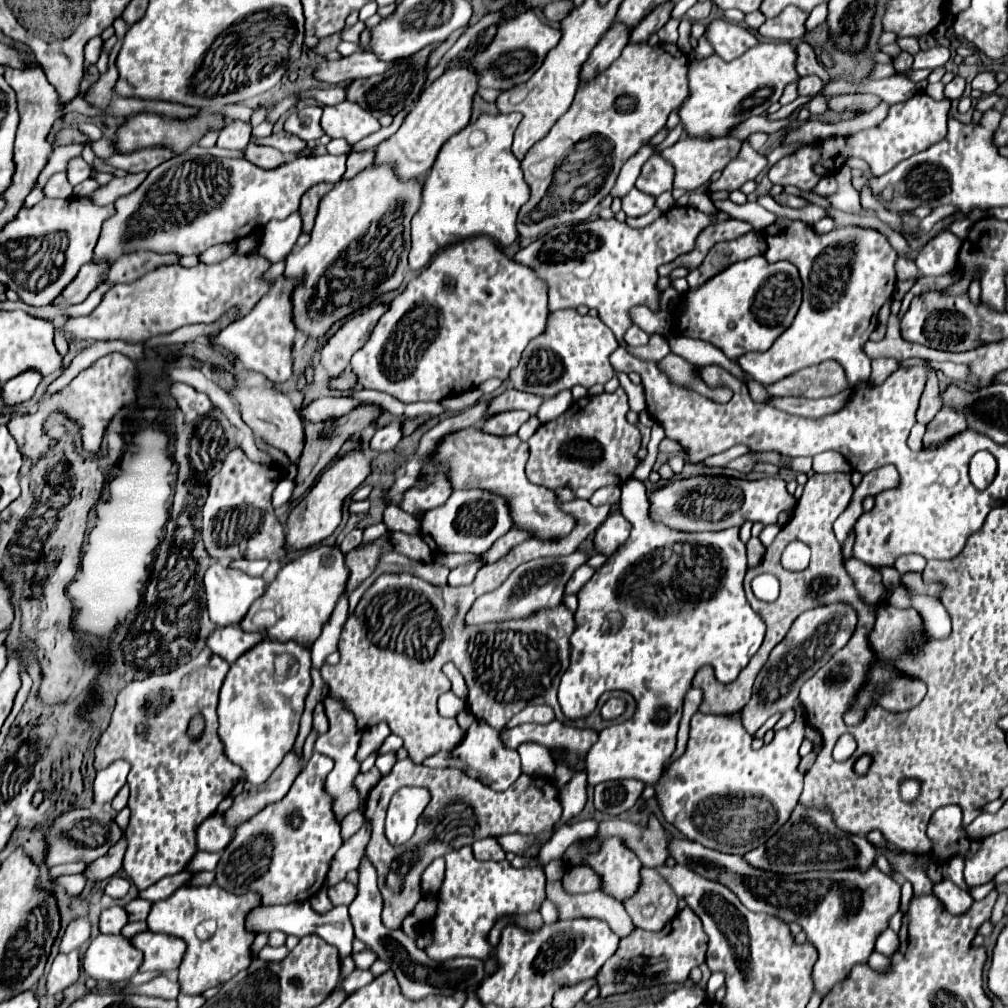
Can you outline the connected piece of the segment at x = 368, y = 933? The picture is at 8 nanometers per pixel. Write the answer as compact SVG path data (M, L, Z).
M366 855L360 859L360 865L358 865L358 875L360 875L360 881L358 881L358 895L354 899L354 903L349 905L349 915L354 928L354 935L364 941L376 955L378 959L386 961L390 965L390 969L394 971L398 983L400 983L400 989L406 997L426 997L430 993L440 993L440 995L450 995L458 989L466 989L470 985L478 985L482 983L482 979L486 977L486 963L482 959L450 959L450 961L444 961L442 965L432 961L418 945L416 945L416 939L406 935L402 927L394 929L394 931L388 931L384 925L382 925L381 913L382 913L382 895L378 891L378 877L376 877L376 871L374 871L374 865L366 859Z

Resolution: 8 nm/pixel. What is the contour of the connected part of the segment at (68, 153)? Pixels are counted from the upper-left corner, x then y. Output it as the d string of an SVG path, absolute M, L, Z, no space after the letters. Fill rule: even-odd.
M71 144L54 149L34 188L43 188L54 173L66 171L68 162L72 158L81 155L83 148L83 144Z

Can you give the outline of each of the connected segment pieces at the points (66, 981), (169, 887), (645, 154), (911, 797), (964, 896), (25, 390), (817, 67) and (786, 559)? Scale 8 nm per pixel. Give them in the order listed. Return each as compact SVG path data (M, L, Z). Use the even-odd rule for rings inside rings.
M78 951L58 955L50 967L48 977L46 977L48 995L62 993L66 987L74 985L78 979L80 979L80 955L78 955Z
M182 871L182 873L176 873L176 875L168 875L164 879L160 879L158 883L150 885L146 891L138 891L138 897L150 899L152 903L154 901L162 901L162 899L170 897L178 887L182 887L184 881L188 881L188 877L190 877L188 871Z
M646 145L646 147L642 147L634 157L630 157L630 159L626 161L626 165L622 167L622 171L620 171L620 175L618 175L618 181L616 181L614 189L610 191L612 197L620 197L620 195L624 195L626 191L630 191L630 189L634 187L634 183L636 183L636 179L638 179L638 175L640 175L642 163L644 163L650 155L656 155L656 145Z
M914 779L904 780L900 785L901 798L906 802L914 801L921 792L920 782Z
M948 879L936 883L936 885L934 885L934 893L936 893L936 897L946 905L946 909L948 909L952 915L962 915L962 913L966 913L966 909L972 907L972 903L974 903L974 899L972 899L970 893L958 889L958 887L956 887L952 881L948 881Z
M24 371L22 375L10 379L2 387L2 395L4 395L8 405L16 405L16 403L28 401L34 395L34 391L40 385L40 381L42 381L42 375L38 375L38 371Z
M802 41L802 43L796 47L796 51L798 51L798 61L796 61L796 71L798 71L798 75L818 75L818 77L828 85L828 79L830 79L830 77L828 77L826 69L822 67L822 63L818 61L812 45L808 45L806 41Z
M800 541L790 543L782 553L782 567L788 571L802 571L806 569L808 555L810 555L810 547L806 547L804 543Z

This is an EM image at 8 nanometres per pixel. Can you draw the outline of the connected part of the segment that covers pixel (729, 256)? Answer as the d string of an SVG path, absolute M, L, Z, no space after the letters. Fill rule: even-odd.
M750 231L738 239L732 241L722 241L716 243L710 249L710 255L706 255L706 259L702 261L702 267L696 267L688 273L688 285L690 287L698 287L702 285L706 279L714 277L716 273L720 273L722 269L730 267L736 261L744 261L748 257L754 255L762 255L766 251L766 243L764 243L764 235L758 231Z

